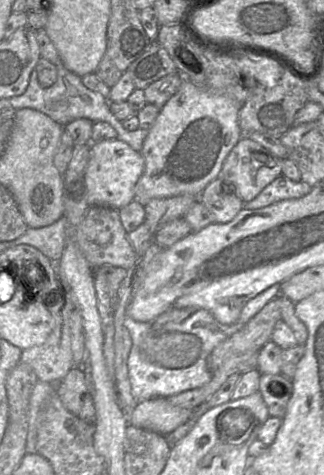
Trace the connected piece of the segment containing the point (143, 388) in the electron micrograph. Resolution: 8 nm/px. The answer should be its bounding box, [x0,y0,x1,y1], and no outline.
[125,284,280,403]

